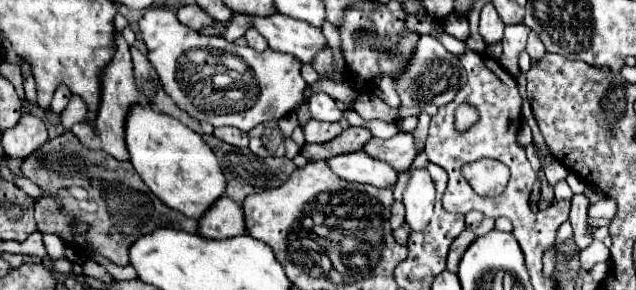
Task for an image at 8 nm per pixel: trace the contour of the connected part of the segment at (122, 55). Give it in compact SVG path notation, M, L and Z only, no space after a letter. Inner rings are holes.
M120 31L114 33L114 41L116 41L116 53L114 53L112 61L100 73L100 107L98 107L96 119L94 119L94 123L76 123L72 127L72 131L74 131L74 135L78 135L78 139L82 141L84 147L108 151L116 159L128 159L126 143L122 139L124 117L126 117L126 111L130 109L130 105L132 103L144 103L144 97L136 91L128 43L124 41L124 37L122 37Z

